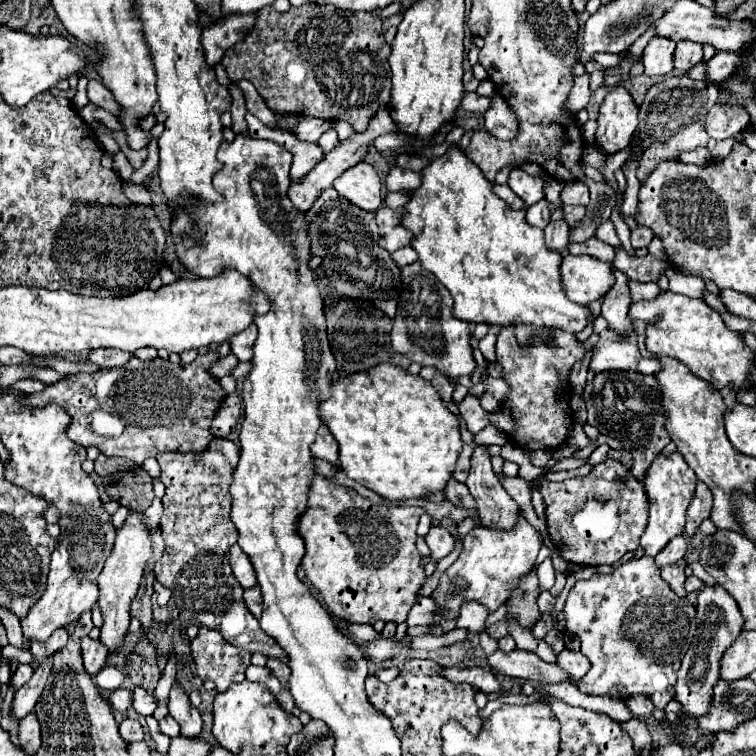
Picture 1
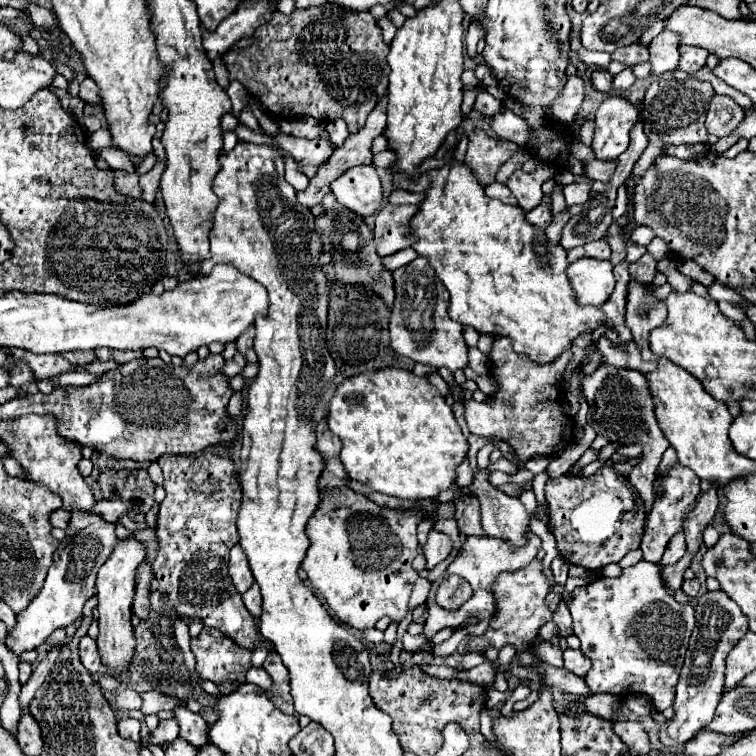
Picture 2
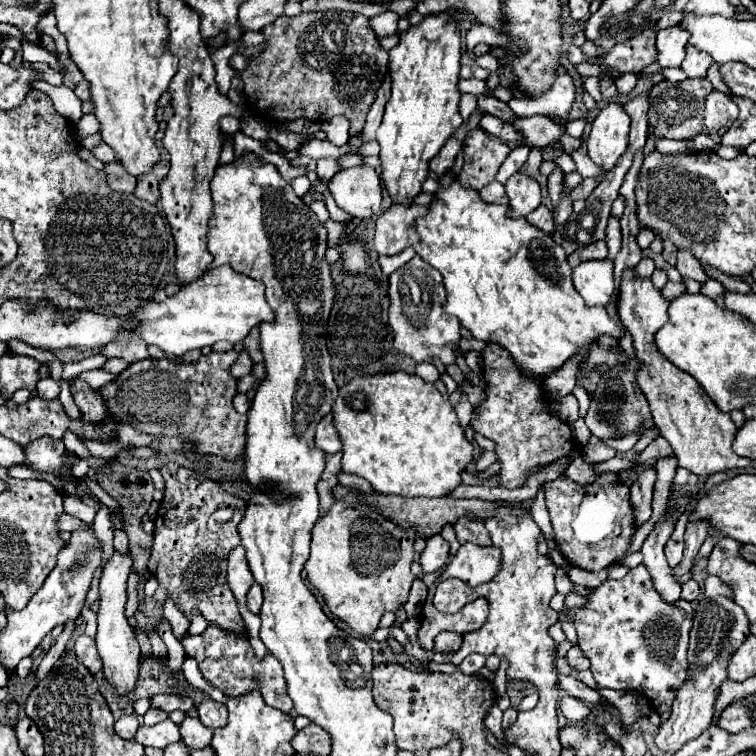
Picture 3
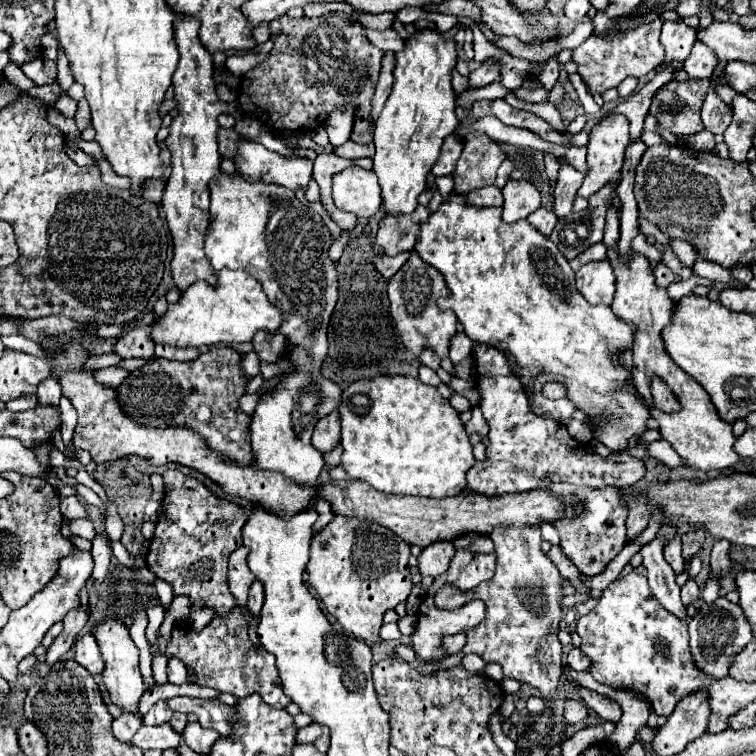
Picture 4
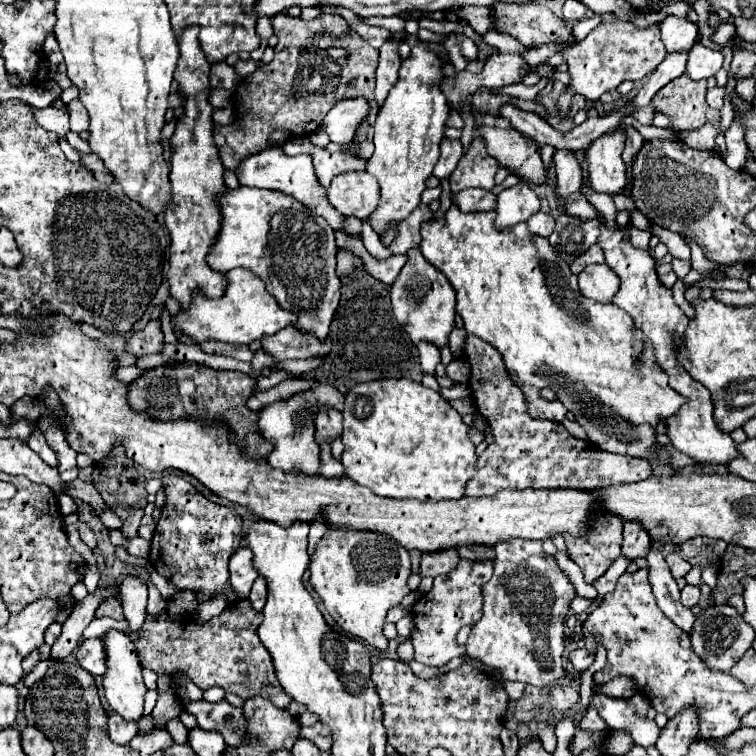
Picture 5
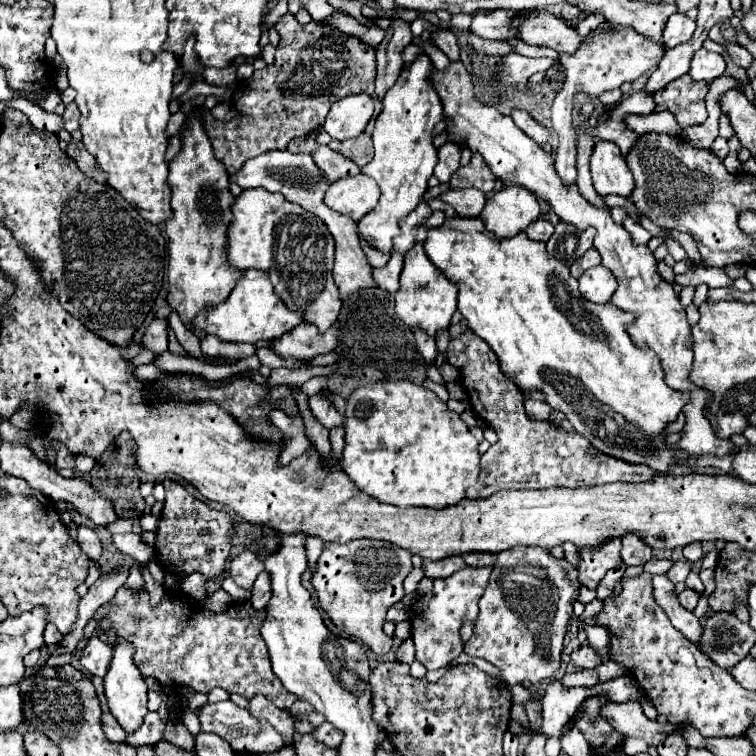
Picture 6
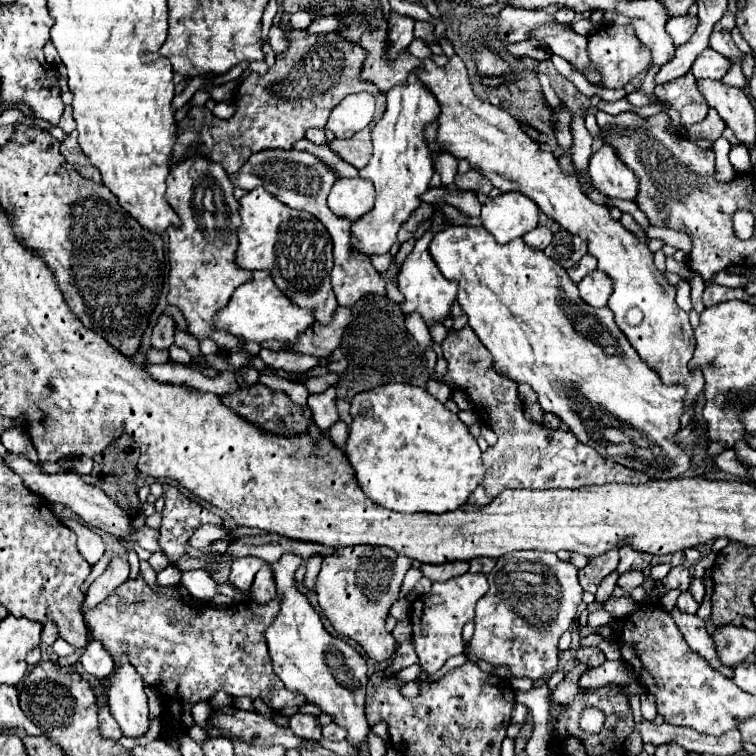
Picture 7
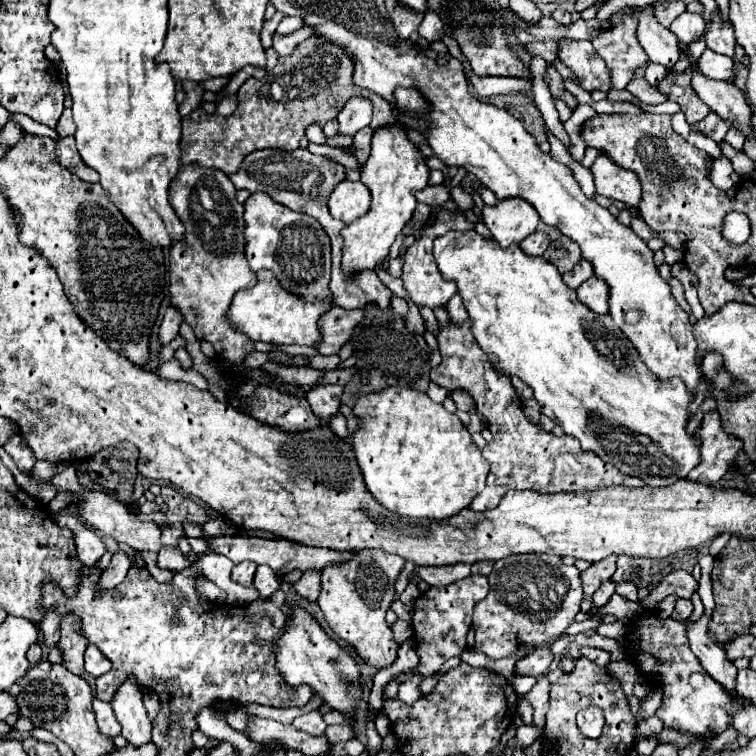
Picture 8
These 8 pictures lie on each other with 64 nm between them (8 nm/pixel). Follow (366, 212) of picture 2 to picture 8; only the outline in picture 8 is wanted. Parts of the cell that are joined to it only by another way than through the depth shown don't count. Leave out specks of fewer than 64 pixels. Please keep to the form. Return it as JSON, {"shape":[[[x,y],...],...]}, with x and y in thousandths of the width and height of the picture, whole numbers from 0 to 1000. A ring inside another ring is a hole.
{"shape":[[[452,238],[434,262],[437,283],[458,296],[481,286],[481,280],[487,280],[489,267],[492,259],[487,249],[481,249],[479,241],[463,241],[463,238]]]}

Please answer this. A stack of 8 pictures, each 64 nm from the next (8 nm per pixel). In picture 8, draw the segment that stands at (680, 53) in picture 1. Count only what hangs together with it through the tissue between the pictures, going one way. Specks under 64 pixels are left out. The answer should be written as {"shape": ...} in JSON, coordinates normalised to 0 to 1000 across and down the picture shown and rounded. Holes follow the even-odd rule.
{"shape":[[[934,66],[926,79],[921,82],[923,95],[929,95],[931,101],[939,101],[944,106],[963,106],[968,101],[968,77],[947,71],[942,66]]]}

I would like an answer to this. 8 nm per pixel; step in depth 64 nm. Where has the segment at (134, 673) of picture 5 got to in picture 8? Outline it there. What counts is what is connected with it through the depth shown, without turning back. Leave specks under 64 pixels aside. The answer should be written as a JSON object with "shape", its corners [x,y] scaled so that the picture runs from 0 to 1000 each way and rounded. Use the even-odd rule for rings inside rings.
{"shape":[[[169,894],[146,926],[153,952],[161,960],[161,974],[177,987],[188,987],[201,979],[201,955],[196,952],[188,923],[190,921],[185,915],[185,907],[180,905],[180,894]]]}

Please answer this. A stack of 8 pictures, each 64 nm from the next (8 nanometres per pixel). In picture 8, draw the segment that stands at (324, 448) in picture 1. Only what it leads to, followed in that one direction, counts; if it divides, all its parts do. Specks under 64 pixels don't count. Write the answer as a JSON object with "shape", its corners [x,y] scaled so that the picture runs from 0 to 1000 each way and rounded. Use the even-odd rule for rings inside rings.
{"shape":[[[444,508],[418,511],[418,513],[407,516],[405,529],[407,529],[413,545],[421,550],[423,563],[434,563],[437,553],[447,545],[450,521],[452,521],[452,511],[444,511]]]}

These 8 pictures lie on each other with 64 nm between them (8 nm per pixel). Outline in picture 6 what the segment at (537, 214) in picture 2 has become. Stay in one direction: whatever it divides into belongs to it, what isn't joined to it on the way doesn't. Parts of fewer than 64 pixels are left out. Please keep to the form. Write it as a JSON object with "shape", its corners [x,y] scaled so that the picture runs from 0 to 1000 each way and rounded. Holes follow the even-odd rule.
{"shape":[[[712,288],[712,291],[706,291],[706,294],[696,302],[696,307],[698,307],[698,312],[701,312],[704,317],[722,320],[722,317],[730,312],[733,299],[730,299],[728,291],[717,291],[717,288]]]}

